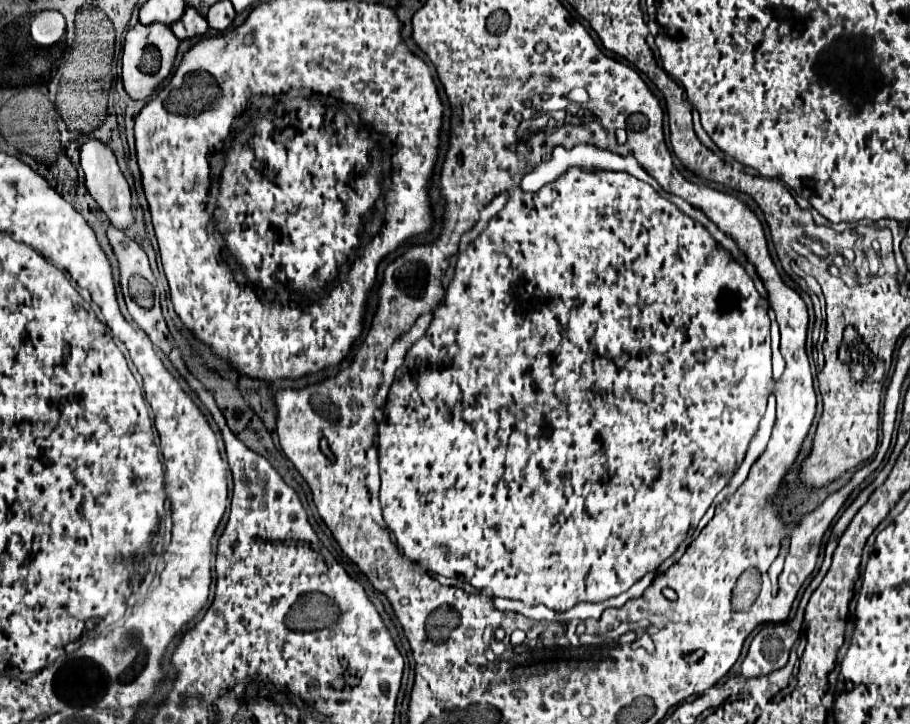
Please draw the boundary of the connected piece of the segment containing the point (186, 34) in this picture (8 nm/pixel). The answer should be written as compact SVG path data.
M186 7L182 19L172 25L172 33L174 33L180 41L200 37L200 35L204 35L206 31L208 31L206 19L204 19L196 9L192 9L192 7Z

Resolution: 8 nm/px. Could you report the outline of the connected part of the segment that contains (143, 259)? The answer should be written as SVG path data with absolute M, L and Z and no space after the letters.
M108 227L106 231L110 245L114 247L114 253L118 257L120 263L120 283L122 283L122 291L124 291L124 283L130 281L132 275L140 275L146 279L153 279L153 272L150 271L150 263L144 249L132 241L130 237L126 237L126 233Z

